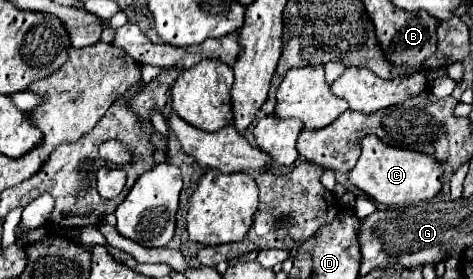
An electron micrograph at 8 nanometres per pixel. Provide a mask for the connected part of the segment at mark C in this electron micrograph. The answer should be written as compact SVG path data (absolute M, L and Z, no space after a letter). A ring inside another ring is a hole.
M366 135L362 139L362 155L356 167L348 173L352 185L362 189L372 201L386 207L412 205L418 201L432 199L442 189L442 177L444 177L444 169L434 157L408 149L390 147L382 143L376 135Z

